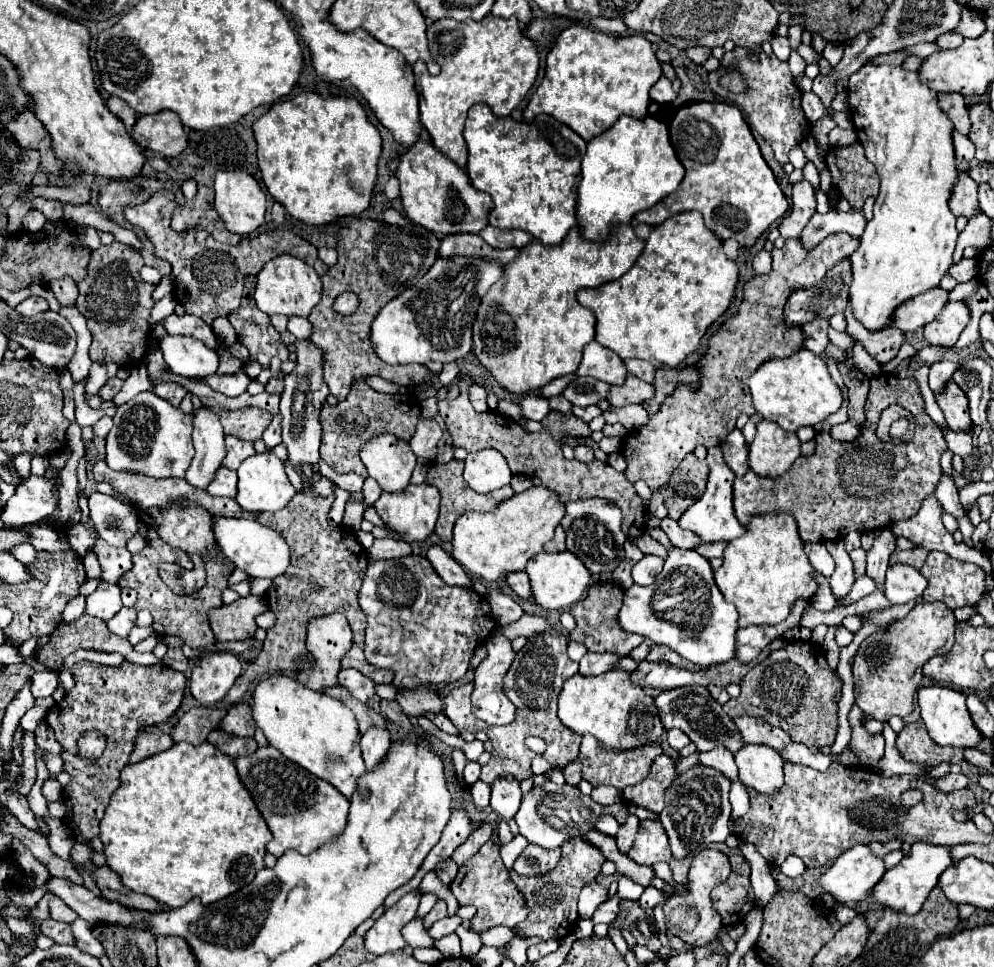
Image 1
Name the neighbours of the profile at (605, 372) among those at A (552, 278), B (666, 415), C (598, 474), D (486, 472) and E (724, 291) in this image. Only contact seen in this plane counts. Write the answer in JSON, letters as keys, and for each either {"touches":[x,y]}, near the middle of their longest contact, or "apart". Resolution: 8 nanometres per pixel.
{"A":{"touches":[581,355]},"B":"apart","C":"apart","D":"apart","E":{"touches":[608,349]}}

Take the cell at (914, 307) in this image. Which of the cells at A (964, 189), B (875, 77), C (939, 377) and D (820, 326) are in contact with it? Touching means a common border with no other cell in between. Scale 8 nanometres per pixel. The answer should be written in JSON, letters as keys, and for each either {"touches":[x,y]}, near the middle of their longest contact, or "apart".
{"A":"apart","B":{"touches":[909,299]},"C":"apart","D":"apart"}

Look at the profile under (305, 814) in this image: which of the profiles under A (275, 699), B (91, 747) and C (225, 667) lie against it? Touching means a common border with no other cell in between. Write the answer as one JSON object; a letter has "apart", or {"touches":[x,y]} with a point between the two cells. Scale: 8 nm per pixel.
{"A":{"touches":[309,771]},"B":"apart","C":"apart"}

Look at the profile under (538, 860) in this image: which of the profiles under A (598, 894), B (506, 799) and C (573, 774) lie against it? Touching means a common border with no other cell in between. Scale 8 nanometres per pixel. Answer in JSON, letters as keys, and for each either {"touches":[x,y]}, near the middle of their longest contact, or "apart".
{"A":"apart","B":"apart","C":"apart"}

